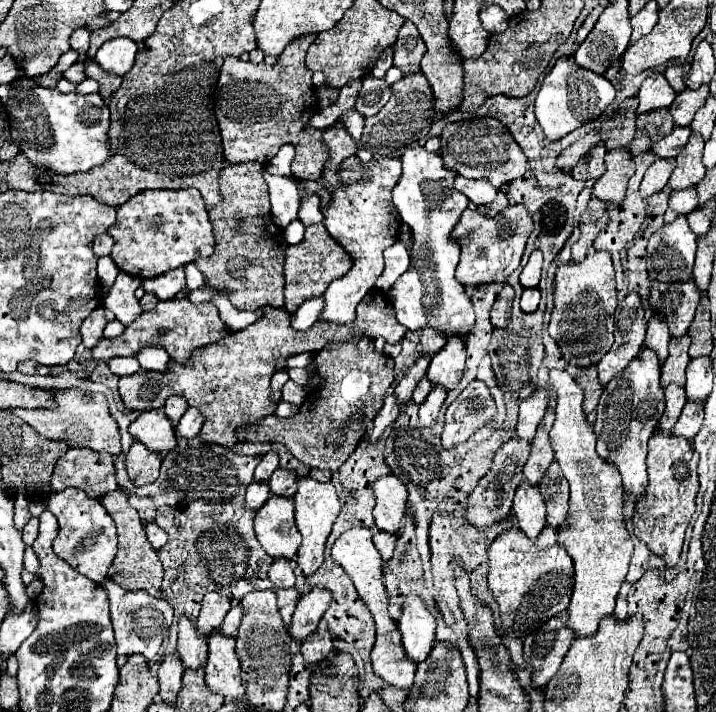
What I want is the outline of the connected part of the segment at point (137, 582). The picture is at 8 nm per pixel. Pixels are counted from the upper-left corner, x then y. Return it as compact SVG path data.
M122 490L110 492L102 496L100 504L108 510L108 514L114 518L118 528L118 554L114 558L114 564L110 566L108 578L118 582L122 588L130 590L148 590L152 596L158 596L160 584L162 584L162 562L158 560L156 550L150 546L144 534L144 526L138 518L138 512L128 504L128 496Z

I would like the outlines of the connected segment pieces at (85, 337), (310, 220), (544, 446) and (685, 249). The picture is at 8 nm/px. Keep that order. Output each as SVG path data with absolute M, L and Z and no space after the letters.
M96 308L82 324L82 344L86 348L94 348L102 340L102 330L106 324L108 320L104 316L104 308Z
M302 192L302 202L300 202L300 210L298 210L298 220L304 224L304 226L310 226L310 224L316 224L316 222L322 222L324 216L320 212L320 196L318 194L312 194L312 192Z
M554 396L550 398L550 404L548 404L548 410L538 426L538 432L532 440L532 452L528 456L528 462L524 466L524 478L530 480L530 484L538 484L538 480L544 476L546 468L550 466L550 462L554 460L554 450L552 450L552 444L550 444L550 428L554 424L554 408L556 408L556 400Z
M678 216L674 222L656 230L648 242L648 272L660 282L680 282L692 276L696 252L696 234L690 230L686 216Z

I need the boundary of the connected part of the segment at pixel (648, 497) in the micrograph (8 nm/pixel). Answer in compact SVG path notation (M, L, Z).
M654 432L648 442L648 486L644 494L636 500L634 508L634 534L646 546L662 556L668 566L674 566L680 558L684 532L688 528L690 516L694 514L694 498L698 494L698 452L692 440L676 434Z

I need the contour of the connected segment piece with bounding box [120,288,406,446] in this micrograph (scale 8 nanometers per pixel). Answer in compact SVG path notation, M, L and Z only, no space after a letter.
M372 288L362 298L362 302L358 304L358 310L356 310L356 320L352 324L336 324L336 322L320 320L304 332L294 330L290 326L290 314L288 314L286 308L264 306L260 318L254 324L250 324L246 330L230 332L222 340L194 350L186 364L178 364L178 362L170 360L164 372L150 372L150 370L140 368L132 376L122 376L120 378L120 394L122 394L126 408L138 410L138 412L162 408L168 396L178 394L178 396L188 400L188 406L196 406L204 414L204 426L202 426L202 432L200 432L202 438L206 438L208 442L220 444L220 446L234 446L234 444L240 442L238 440L240 428L258 424L258 420L272 416L276 412L276 406L270 400L270 378L272 378L274 372L286 370L286 360L290 356L296 356L300 352L320 352L328 342L348 342L348 340L354 340L354 338L360 340L362 336L368 336L372 340L382 336L390 344L396 344L406 336L406 328L402 328L402 324L398 324L398 320L394 316L394 308L390 308L390 302L386 302L386 294L378 292L378 288Z

